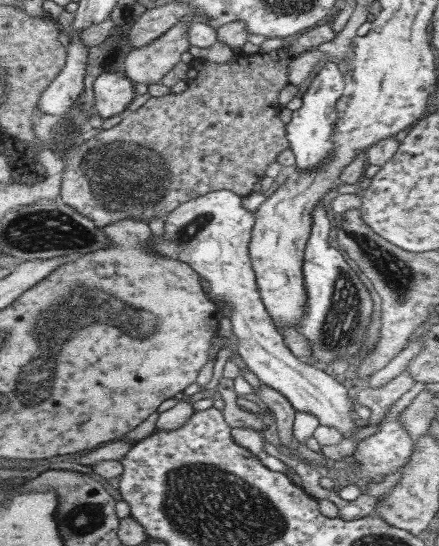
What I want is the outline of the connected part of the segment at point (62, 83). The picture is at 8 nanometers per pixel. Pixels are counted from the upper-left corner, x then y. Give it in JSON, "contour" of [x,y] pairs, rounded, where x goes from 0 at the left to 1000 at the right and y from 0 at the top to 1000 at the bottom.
{"contour":[[[169,60],[157,68],[150,88],[150,115],[141,130],[107,156],[89,178],[89,203],[109,211],[150,212],[159,194],[180,179],[191,163],[200,86],[196,86],[178,64]]]}

